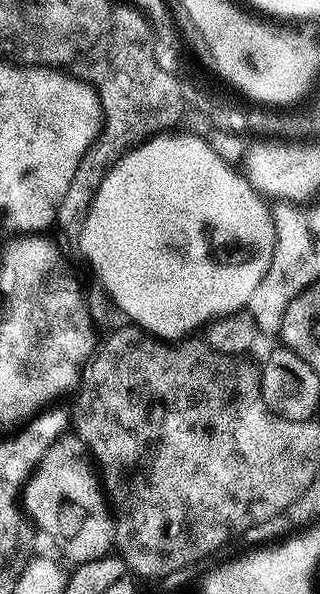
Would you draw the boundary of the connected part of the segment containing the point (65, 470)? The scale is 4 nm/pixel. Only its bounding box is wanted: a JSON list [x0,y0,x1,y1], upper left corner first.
[21,433,115,565]

